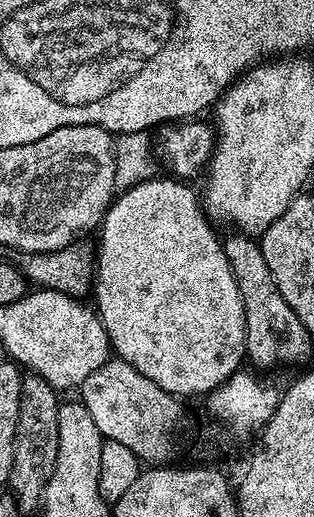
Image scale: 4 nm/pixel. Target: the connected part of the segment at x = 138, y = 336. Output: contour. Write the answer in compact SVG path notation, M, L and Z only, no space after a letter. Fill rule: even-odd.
M153 178L150 180L143 180L141 184L136 184L132 188L125 188L113 199L112 203L108 205L106 214L103 220L98 225L98 233L100 232L100 248L98 244L98 255L94 260L94 293L96 292L96 304L94 303L94 311L99 316L102 326L106 330L108 335L108 342L111 351L115 353L119 359L125 360L130 366L134 366L134 370L138 370L138 374L146 374L146 378L150 378L150 382L158 382L158 386L162 386L162 390L166 390L171 396L177 398L185 398L184 396L200 396L213 392L222 382L226 382L236 372L241 371L242 365L246 360L246 310L242 306L242 294L240 293L240 287L238 282L234 278L234 274L230 270L230 262L226 262L226 254L224 253L224 246L221 237L216 237L217 229L213 227L207 216L204 215L204 209L202 207L201 197L191 188L191 183L185 182L180 178L167 178L168 180L159 180L159 178Z

